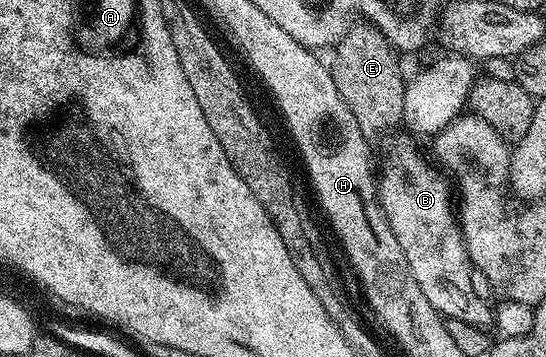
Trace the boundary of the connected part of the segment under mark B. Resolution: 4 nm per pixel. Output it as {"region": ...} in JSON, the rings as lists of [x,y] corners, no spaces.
{"region":[[[406,141],[392,146],[382,165],[380,161],[380,176],[376,181],[378,203],[389,218],[392,231],[410,261],[416,283],[420,283],[424,295],[428,295],[428,303],[432,303],[434,310],[446,319],[460,319],[464,323],[486,327],[489,321],[491,324],[495,320],[496,313],[493,308],[486,306],[485,299],[478,297],[474,290],[475,274],[466,250],[466,240],[462,237],[455,202],[450,202],[452,185],[449,180],[446,182],[442,178],[443,170],[438,169],[433,169],[422,158],[416,146]]]}

